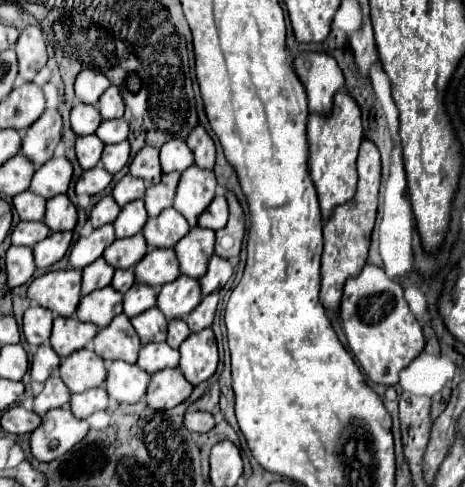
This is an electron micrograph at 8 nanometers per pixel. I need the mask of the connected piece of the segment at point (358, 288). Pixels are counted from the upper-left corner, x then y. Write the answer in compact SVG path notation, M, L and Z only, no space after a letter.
M368 263L358 277L346 281L340 319L350 351L374 383L396 385L398 373L424 349L422 327L410 313L402 287L372 263Z

